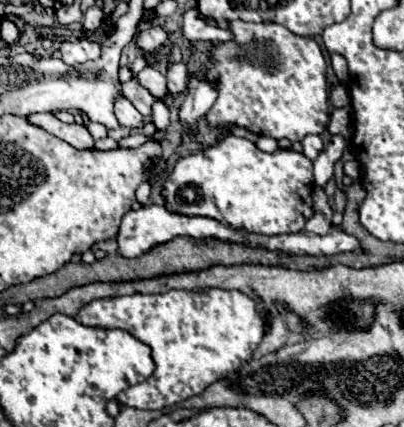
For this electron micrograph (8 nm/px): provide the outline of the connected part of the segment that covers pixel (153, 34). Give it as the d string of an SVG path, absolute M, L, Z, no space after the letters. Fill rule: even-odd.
M151 27L151 29L147 29L147 31L143 31L143 33L139 33L137 37L135 37L135 41L137 41L137 45L141 47L141 49L145 49L145 51L153 51L153 55L151 55L151 59L149 59L149 65L153 63L153 61L159 61L163 55L167 55L169 53L169 49L171 49L171 41L167 39L167 33L161 29L161 27Z

